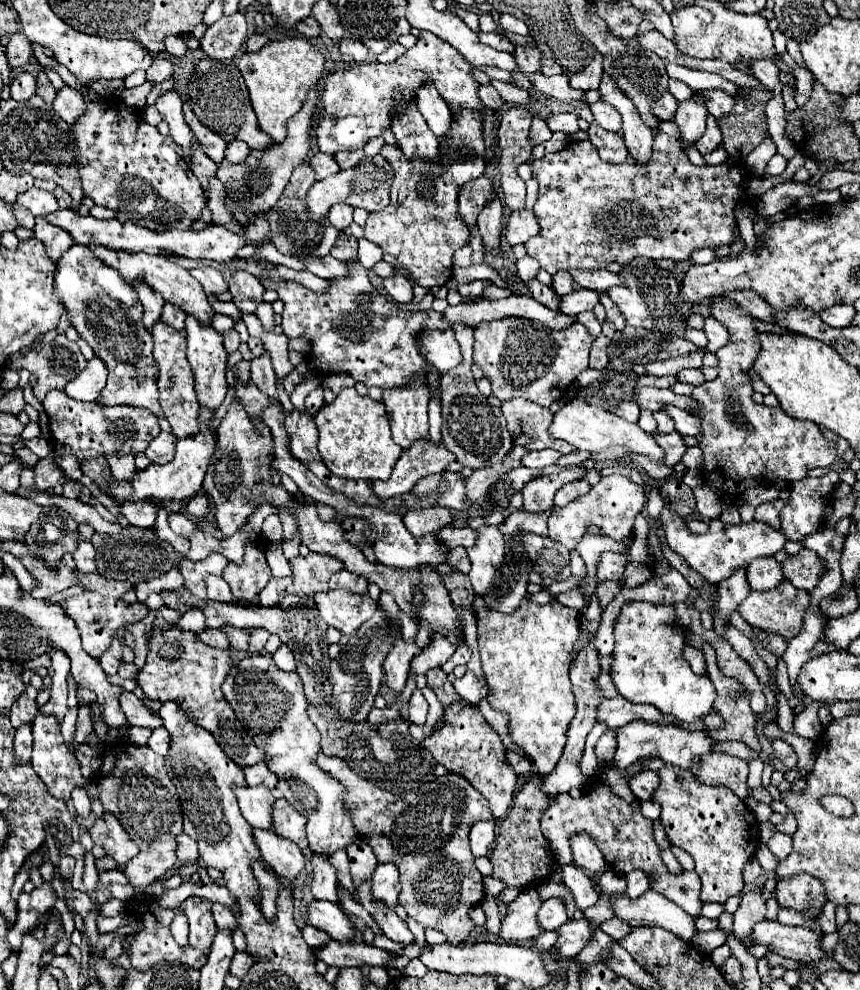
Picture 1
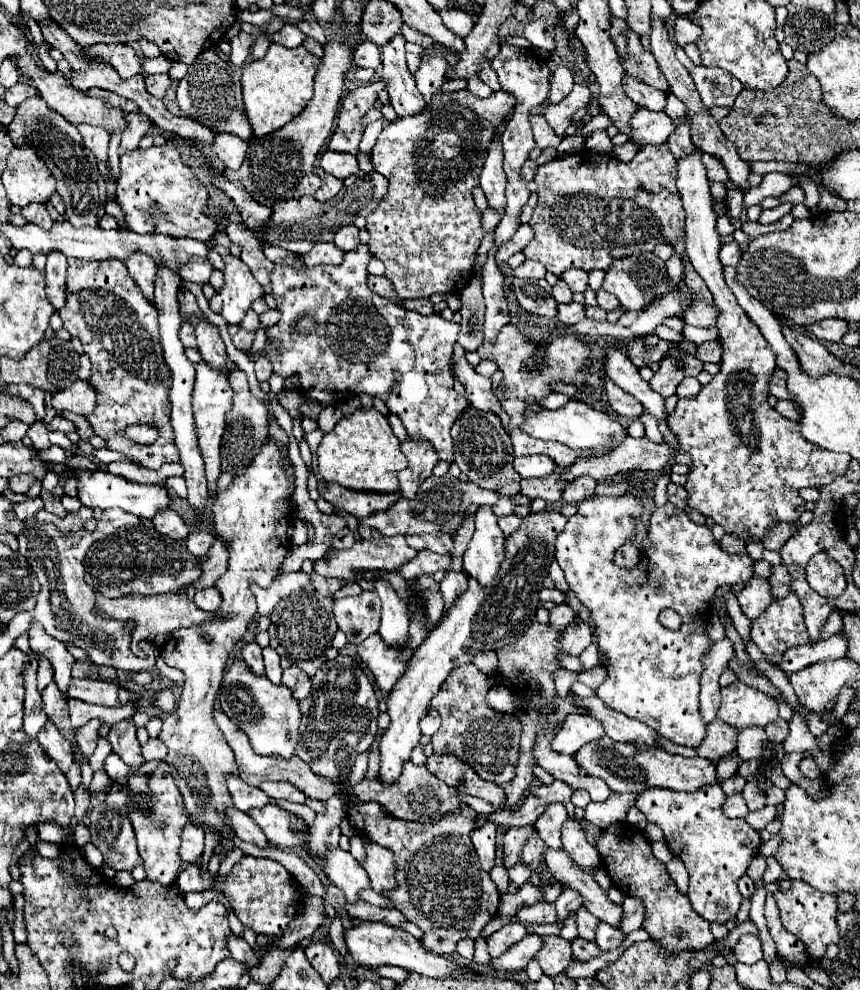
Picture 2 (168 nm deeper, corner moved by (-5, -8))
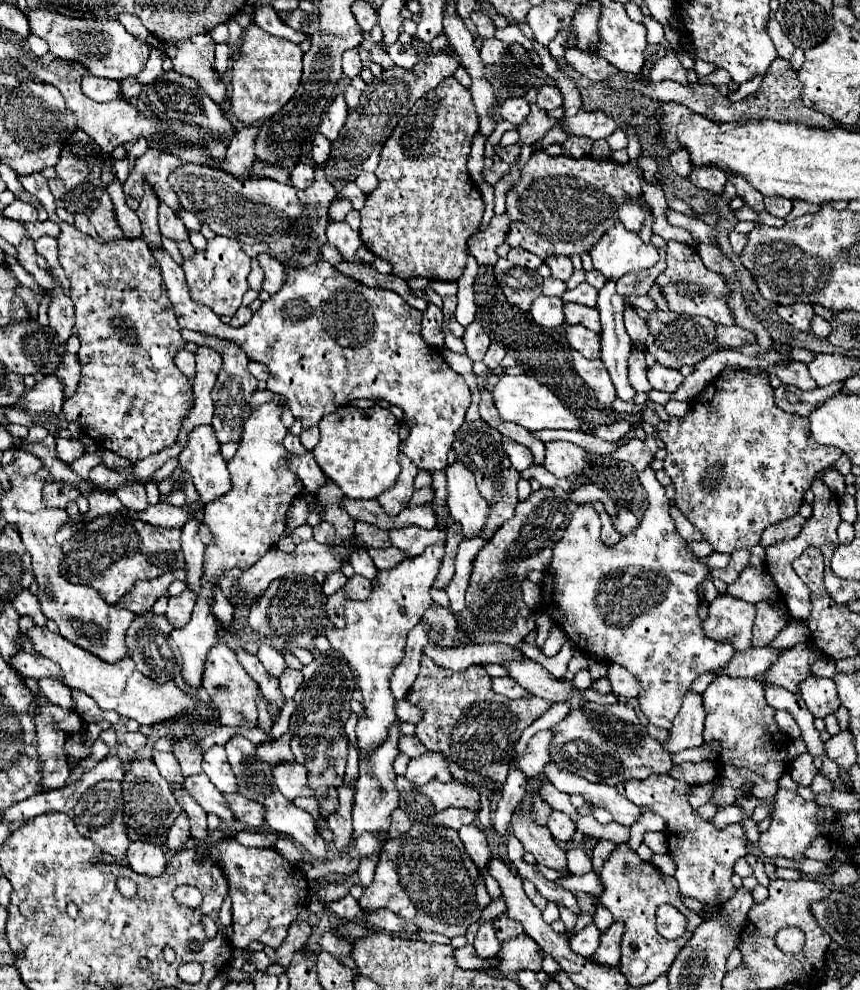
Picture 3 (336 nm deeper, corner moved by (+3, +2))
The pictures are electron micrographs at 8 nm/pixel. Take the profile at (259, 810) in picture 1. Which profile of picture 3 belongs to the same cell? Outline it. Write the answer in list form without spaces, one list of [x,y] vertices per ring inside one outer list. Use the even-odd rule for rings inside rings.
[[[213,745],[203,755],[203,771],[221,793],[237,793],[237,777],[227,761],[223,745]]]

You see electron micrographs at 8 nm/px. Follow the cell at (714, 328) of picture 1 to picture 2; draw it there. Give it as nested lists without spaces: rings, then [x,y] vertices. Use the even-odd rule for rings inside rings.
[[[683,253],[683,267],[685,267],[683,281],[687,285],[687,293],[691,293],[691,305],[687,307],[687,313],[683,313],[683,321],[697,327],[715,325],[715,317],[719,317],[719,313],[715,313],[711,291],[707,289],[707,285],[703,285],[703,279],[695,273],[695,269],[691,269],[691,263],[687,261],[685,253]]]

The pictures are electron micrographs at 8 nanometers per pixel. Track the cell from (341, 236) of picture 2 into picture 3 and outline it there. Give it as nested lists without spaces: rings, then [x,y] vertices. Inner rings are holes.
[[[329,221],[327,241],[341,251],[345,261],[351,261],[355,251],[363,245],[361,237],[359,237],[359,231],[351,229],[347,221]]]

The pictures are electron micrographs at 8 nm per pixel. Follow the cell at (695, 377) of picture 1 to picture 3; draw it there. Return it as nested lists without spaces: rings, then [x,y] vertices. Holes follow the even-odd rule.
[[[655,363],[647,371],[647,377],[649,377],[649,383],[653,385],[653,389],[667,391],[667,393],[675,393],[679,389],[679,385],[683,383],[683,375],[679,373],[679,369],[669,369],[659,363]]]

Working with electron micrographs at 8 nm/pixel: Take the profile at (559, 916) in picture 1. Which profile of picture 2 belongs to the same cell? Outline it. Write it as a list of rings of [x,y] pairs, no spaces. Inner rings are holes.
[[[527,935],[523,941],[515,943],[507,953],[503,953],[497,959],[491,959],[487,965],[495,973],[517,973],[527,967],[527,963],[535,957],[535,953],[541,949],[541,937],[539,935]]]

